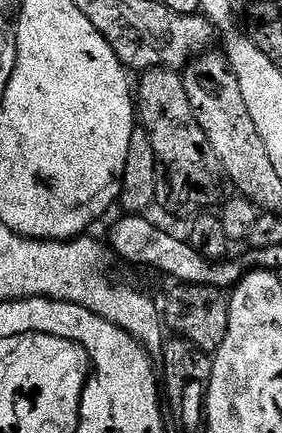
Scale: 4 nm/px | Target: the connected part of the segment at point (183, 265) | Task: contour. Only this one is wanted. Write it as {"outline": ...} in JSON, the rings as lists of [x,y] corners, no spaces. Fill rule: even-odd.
{"outline":[[[126,214],[110,230],[109,249],[118,258],[123,258],[130,266],[147,266],[150,270],[159,270],[178,282],[187,282],[190,288],[205,288],[215,286],[220,291],[226,292],[242,281],[244,267],[238,262],[223,260],[209,262],[190,246],[185,237],[177,238],[166,230],[161,230],[154,222],[149,222],[149,217],[136,214]]]}

